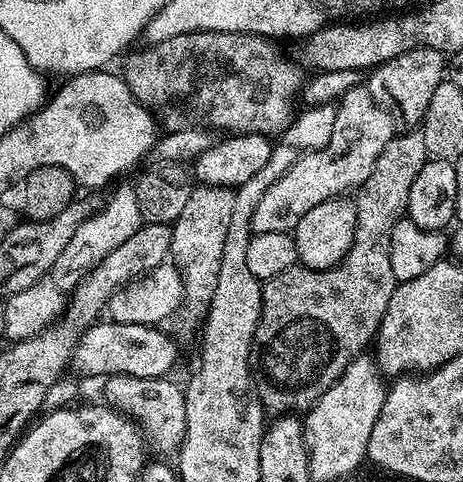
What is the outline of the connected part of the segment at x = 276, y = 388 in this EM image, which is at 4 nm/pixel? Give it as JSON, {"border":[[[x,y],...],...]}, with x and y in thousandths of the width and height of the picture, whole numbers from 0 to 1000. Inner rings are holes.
{"border":[[[883,268],[851,278],[849,288],[836,293],[827,317],[819,317],[819,334],[810,334],[810,351],[801,351],[793,376],[769,390],[767,492],[737,544],[702,562],[635,550],[570,581],[564,656],[546,693],[546,734],[538,741],[538,757],[551,826],[583,863],[665,855],[685,828],[715,807],[754,753],[788,728],[786,720],[808,710],[827,649],[836,649],[836,633],[844,627],[844,608],[853,608],[860,591],[853,566],[844,566],[844,475],[877,452],[888,384],[927,328],[907,270]]]}

